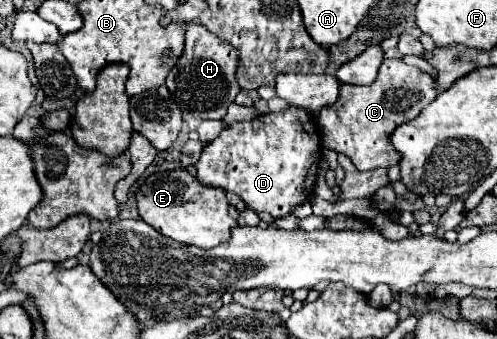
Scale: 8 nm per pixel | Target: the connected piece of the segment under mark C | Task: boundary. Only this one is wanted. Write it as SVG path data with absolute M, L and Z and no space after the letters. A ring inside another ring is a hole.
M384 59L374 83L364 87L342 85L338 103L334 103L334 107L324 107L316 115L318 129L322 125L322 143L336 153L350 155L352 163L360 171L392 167L400 161L400 155L390 145L390 133L400 123L414 119L428 103L436 99L436 95L436 83L426 71L408 67L400 59Z

